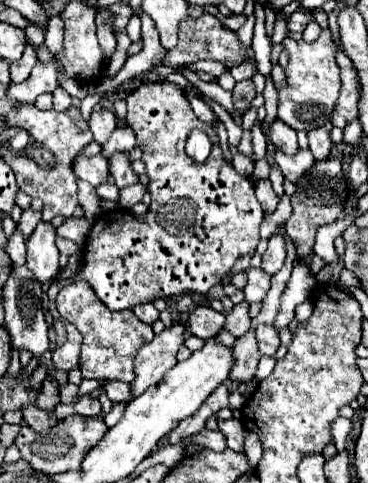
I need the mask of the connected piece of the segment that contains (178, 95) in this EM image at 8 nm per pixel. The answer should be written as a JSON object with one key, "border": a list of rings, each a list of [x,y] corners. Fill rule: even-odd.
{"border":[[[145,83],[127,97],[127,125],[137,135],[137,147],[141,147],[141,161],[149,177],[151,205],[143,217],[134,218],[130,211],[121,217],[119,211],[103,213],[85,243],[83,249],[83,269],[77,279],[91,283],[97,297],[107,303],[111,311],[133,309],[141,303],[151,303],[157,297],[175,297],[185,293],[207,293],[213,285],[219,285],[221,279],[229,273],[239,257],[245,257],[255,251],[259,243],[259,225],[265,217],[263,207],[255,197],[255,185],[249,177],[241,177],[231,163],[221,155],[215,159],[211,155],[203,163],[193,161],[185,153],[185,143],[191,129],[191,123],[201,123],[193,113],[185,91],[175,83]]]}

